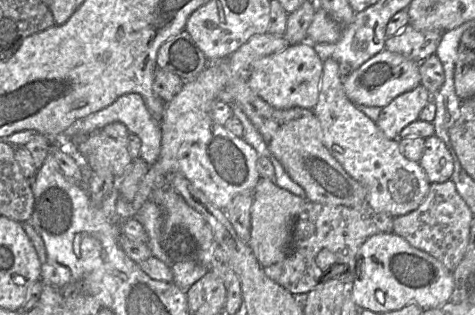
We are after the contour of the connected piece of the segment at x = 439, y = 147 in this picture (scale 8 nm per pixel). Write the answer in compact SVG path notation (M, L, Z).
M435 135L424 139L424 149L418 163L428 181L431 184L450 180L454 171L454 163L444 142Z

